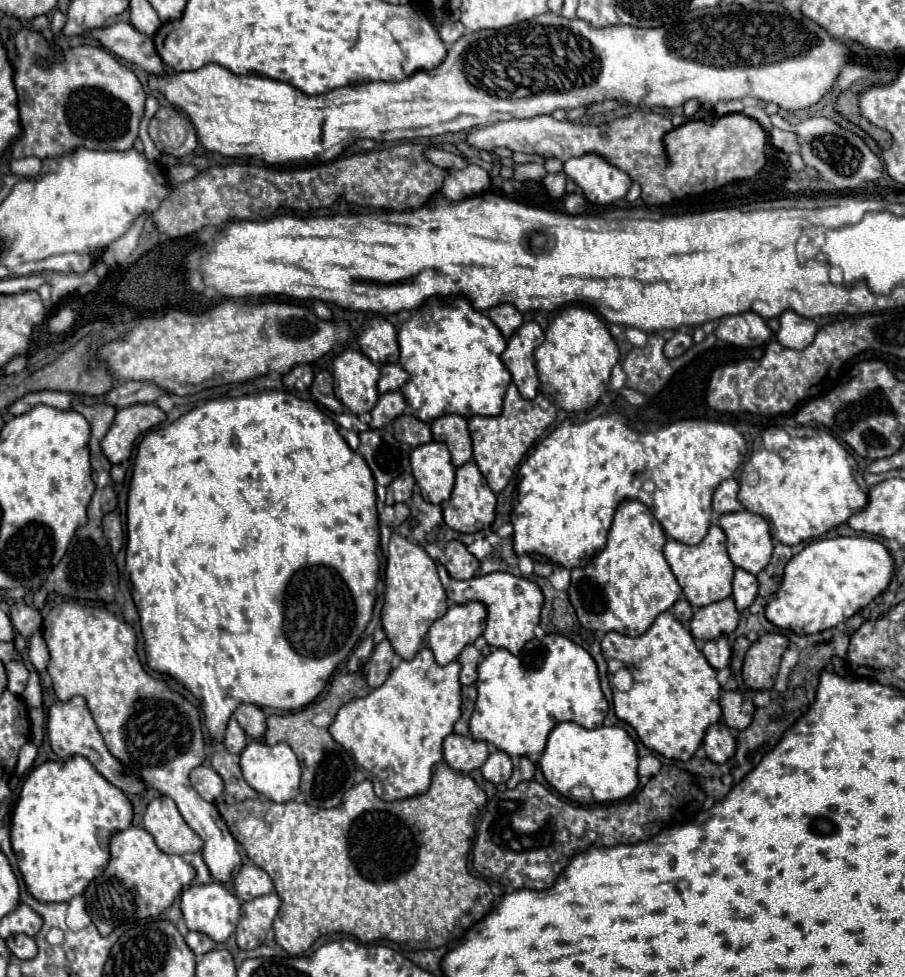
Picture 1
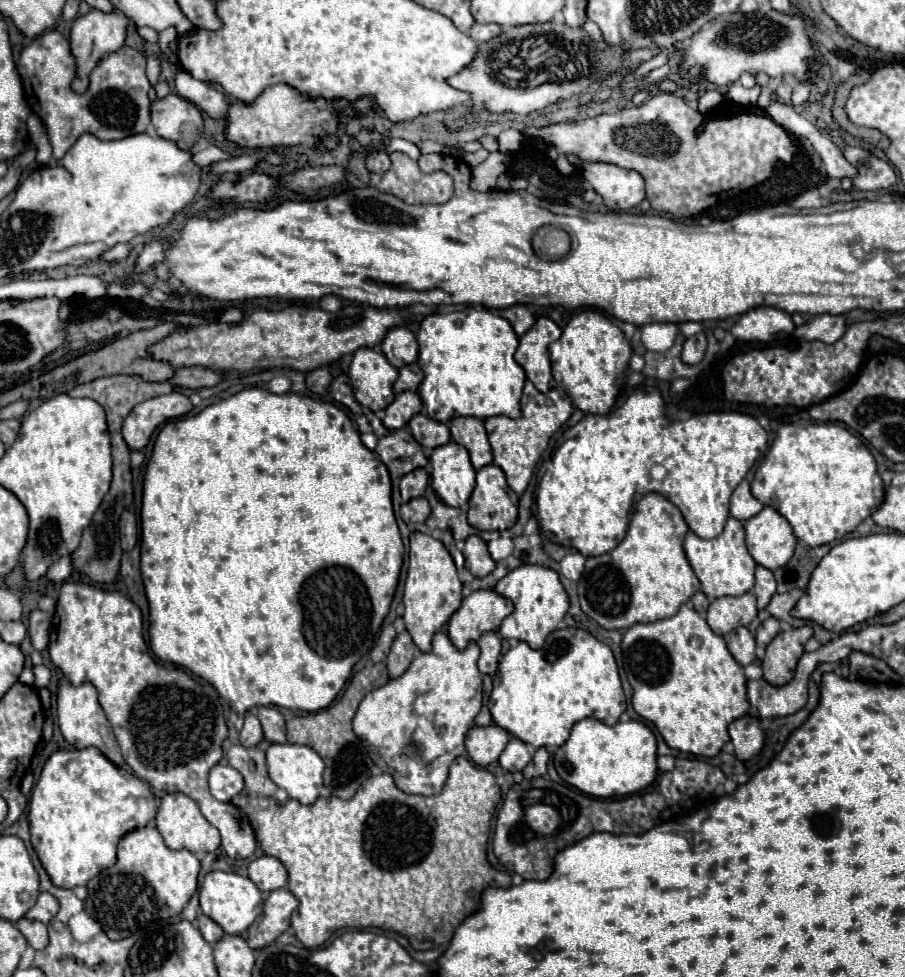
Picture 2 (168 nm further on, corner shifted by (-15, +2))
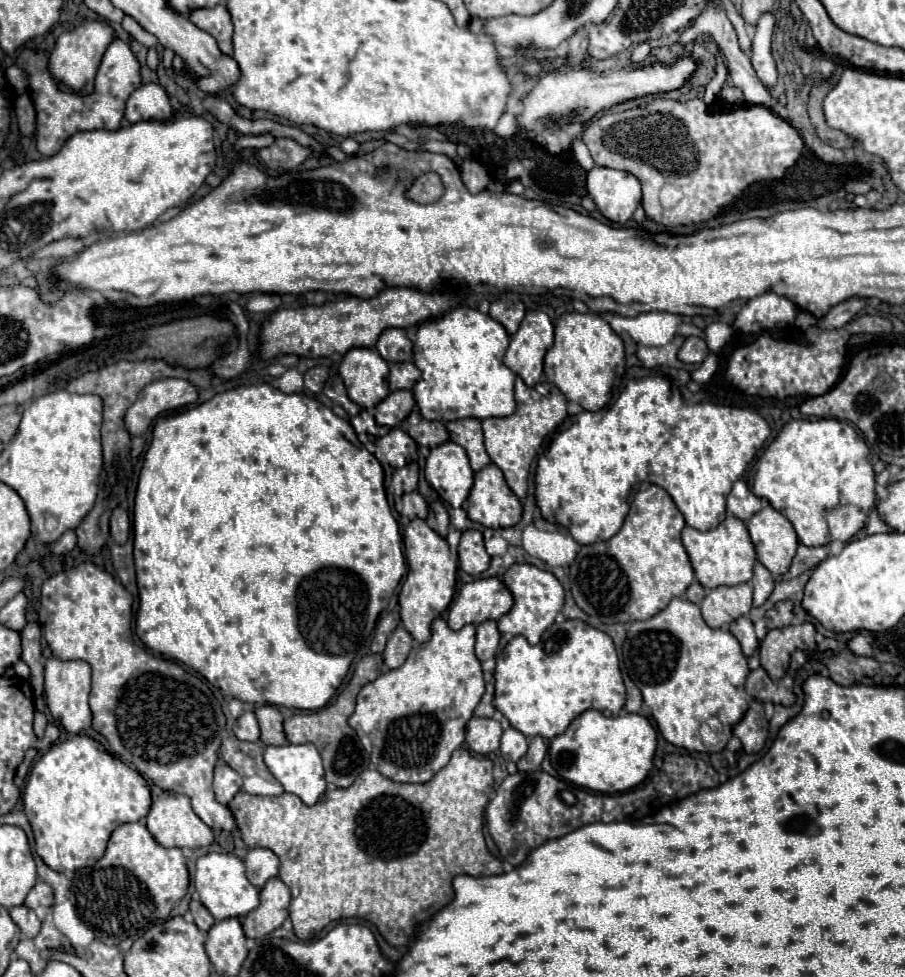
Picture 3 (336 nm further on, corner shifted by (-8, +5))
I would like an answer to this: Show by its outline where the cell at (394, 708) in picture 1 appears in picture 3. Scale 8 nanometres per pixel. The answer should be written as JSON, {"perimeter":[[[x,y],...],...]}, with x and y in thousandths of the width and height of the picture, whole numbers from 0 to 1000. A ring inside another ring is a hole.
{"perimeter":[[[481,633],[474,657],[456,663],[445,682],[399,704],[386,743],[394,749],[414,786],[434,800],[470,802],[478,798],[494,784],[501,768],[512,762],[514,741],[536,708],[523,659],[523,639],[501,647],[490,633]]]}

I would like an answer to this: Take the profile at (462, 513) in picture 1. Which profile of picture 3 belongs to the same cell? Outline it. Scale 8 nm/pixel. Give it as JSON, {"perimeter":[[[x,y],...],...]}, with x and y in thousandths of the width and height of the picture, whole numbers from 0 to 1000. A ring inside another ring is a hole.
{"perimeter":[[[540,475],[525,485],[525,493],[516,510],[516,528],[518,532],[545,542],[573,534],[576,516],[547,475]]]}

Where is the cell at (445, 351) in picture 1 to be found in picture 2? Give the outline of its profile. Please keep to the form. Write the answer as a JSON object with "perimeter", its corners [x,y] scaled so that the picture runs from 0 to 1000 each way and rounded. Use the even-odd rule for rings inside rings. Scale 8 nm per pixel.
{"perimeter":[[[535,314],[480,320],[464,331],[462,353],[462,374],[469,380],[462,402],[467,412],[465,422],[472,427],[486,433],[515,425],[528,429],[548,425],[575,427],[575,406],[581,384],[568,369],[572,345],[559,327]]]}

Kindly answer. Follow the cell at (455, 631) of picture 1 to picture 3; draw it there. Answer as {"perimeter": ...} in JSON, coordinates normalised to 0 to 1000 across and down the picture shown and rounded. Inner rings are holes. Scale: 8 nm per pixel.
{"perimeter":[[[531,592],[509,602],[494,624],[498,645],[509,645],[514,639],[531,639],[551,635],[567,620],[567,610],[551,592]]]}

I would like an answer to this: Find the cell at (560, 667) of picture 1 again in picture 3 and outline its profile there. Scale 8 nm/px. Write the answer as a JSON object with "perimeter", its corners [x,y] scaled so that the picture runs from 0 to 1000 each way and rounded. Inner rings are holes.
{"perimeter":[[[642,635],[613,637],[591,661],[578,651],[569,651],[549,671],[545,692],[547,727],[582,755],[613,755],[646,727],[682,733],[691,721],[691,702],[677,655]]]}

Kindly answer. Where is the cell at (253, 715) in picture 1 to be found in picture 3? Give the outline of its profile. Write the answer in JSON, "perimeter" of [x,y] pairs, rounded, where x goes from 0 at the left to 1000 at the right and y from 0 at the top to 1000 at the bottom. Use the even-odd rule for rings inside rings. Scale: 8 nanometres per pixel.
{"perimeter":[[[288,723],[282,727],[288,743],[288,759],[293,764],[313,764],[317,755],[313,751],[313,733],[304,723]]]}

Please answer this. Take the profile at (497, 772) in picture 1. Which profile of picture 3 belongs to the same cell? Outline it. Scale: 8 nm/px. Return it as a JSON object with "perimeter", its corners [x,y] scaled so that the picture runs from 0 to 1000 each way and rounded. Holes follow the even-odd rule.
{"perimeter":[[[560,745],[554,753],[554,764],[551,764],[551,770],[558,778],[562,780],[571,780],[573,776],[580,774],[582,770],[582,755],[569,747],[569,745]]]}

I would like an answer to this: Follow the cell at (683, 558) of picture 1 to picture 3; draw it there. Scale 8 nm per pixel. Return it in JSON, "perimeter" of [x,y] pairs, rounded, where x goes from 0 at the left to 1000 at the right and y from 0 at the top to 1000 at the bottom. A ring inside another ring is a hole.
{"perimeter":[[[803,528],[792,540],[783,545],[772,545],[768,540],[757,538],[752,545],[755,559],[761,567],[764,579],[768,590],[777,602],[792,602],[792,600],[814,600],[828,596],[832,590],[832,575],[834,575],[834,561],[830,557],[825,538],[821,532],[812,528]]]}

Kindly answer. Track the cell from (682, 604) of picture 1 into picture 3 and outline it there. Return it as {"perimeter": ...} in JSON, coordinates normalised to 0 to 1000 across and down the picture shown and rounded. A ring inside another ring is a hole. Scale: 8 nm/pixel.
{"perimeter":[[[768,594],[761,602],[759,602],[759,614],[764,614],[764,616],[768,616],[768,618],[772,618],[777,612],[779,612],[779,608],[781,608],[781,604]]]}

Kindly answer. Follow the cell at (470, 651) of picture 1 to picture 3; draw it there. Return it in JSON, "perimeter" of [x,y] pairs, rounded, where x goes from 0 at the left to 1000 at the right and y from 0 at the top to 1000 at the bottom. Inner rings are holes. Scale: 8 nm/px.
{"perimeter":[[[545,635],[540,637],[534,637],[527,641],[527,651],[525,651],[525,671],[529,678],[534,676],[540,676],[547,671],[549,667],[549,661],[551,661],[551,645],[549,645],[549,639]]]}

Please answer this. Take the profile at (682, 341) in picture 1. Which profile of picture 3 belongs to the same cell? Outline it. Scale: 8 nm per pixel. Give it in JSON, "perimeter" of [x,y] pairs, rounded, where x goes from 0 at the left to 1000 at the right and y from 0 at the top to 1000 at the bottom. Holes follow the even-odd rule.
{"perimeter":[[[761,344],[761,346],[757,346],[748,366],[757,373],[775,373],[777,366],[781,364],[781,360],[783,360],[783,356],[781,356],[779,348],[775,348],[770,344]]]}

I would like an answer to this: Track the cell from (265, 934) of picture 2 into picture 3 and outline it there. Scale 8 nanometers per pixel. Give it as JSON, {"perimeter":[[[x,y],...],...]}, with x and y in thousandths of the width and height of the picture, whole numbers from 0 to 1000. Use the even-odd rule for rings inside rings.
{"perimeter":[[[299,899],[288,909],[288,925],[266,942],[271,958],[291,960],[297,954],[306,952],[319,938],[317,936],[319,923],[322,923],[319,909],[308,899]]]}

